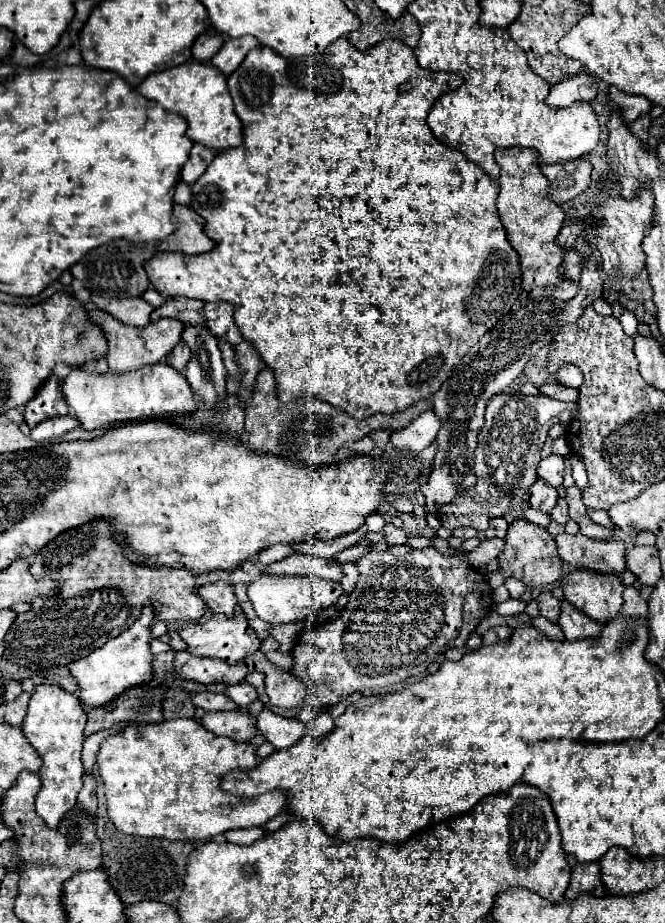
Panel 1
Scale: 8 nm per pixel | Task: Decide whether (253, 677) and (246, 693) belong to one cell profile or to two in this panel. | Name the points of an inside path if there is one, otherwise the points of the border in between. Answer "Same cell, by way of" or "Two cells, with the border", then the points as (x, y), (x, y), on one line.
Two cells, with the border (245, 681), (248, 681), (252, 686), (256, 687), (258, 699)

